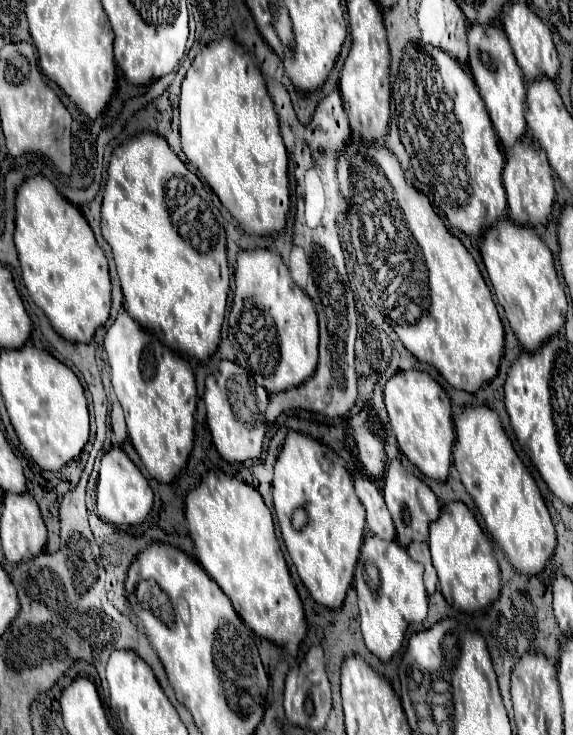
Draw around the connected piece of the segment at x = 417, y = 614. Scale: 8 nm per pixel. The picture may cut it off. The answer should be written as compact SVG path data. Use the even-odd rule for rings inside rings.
M368 534L358 558L354 586L358 592L364 642L370 652L386 662L400 650L408 624L426 618L428 594L422 582L422 566L414 564L406 548L396 540L382 540L376 534Z

